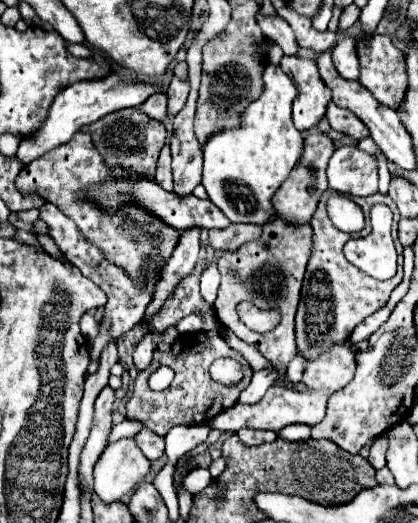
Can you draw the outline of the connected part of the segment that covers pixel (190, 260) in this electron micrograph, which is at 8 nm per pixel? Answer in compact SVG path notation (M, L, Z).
M188 228L188 230L180 232L178 244L176 244L166 268L164 268L162 278L156 284L154 298L152 298L150 306L146 308L148 310L146 316L152 316L154 312L158 312L158 308L162 308L162 304L170 296L178 278L188 276L194 270L196 260L198 260L198 248L200 248L198 238L200 238L200 228Z

